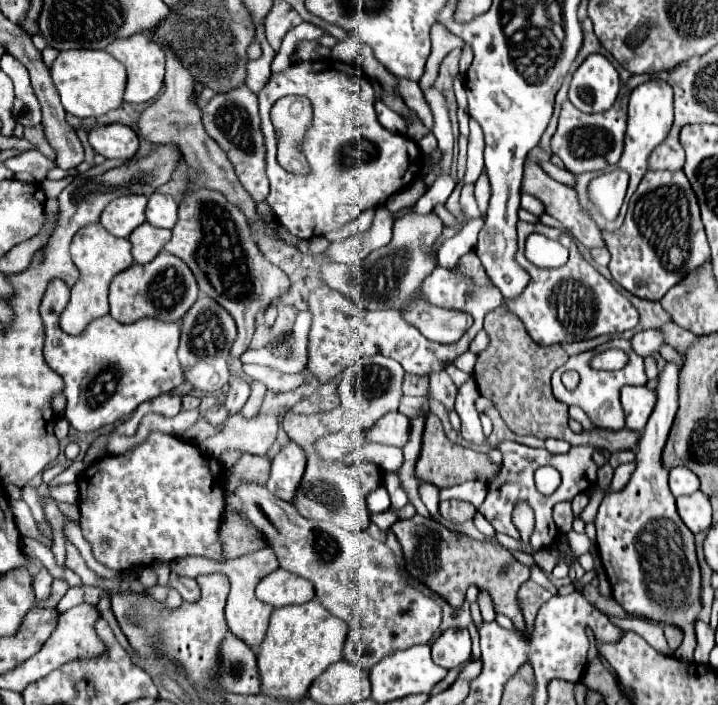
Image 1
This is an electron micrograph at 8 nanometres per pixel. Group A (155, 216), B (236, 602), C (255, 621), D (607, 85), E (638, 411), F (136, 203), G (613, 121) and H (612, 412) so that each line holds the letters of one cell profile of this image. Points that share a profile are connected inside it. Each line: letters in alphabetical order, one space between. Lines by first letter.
A
B C
D
E
F
G
H

